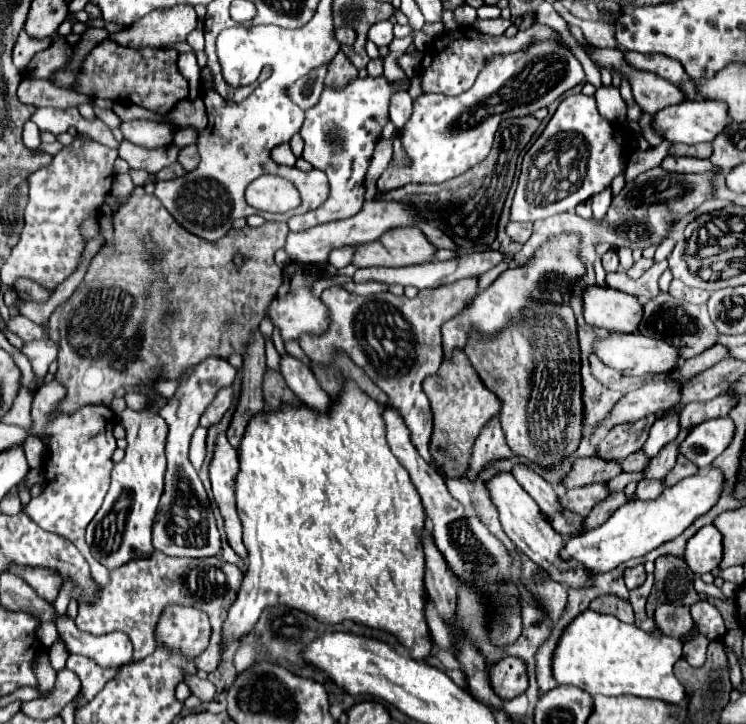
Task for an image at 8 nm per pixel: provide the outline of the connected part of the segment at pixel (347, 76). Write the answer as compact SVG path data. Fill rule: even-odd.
M340 50L334 60L328 64L328 72L326 72L326 82L334 84L334 86L342 86L348 80L356 78L358 70L354 68L354 64L348 60L348 56Z

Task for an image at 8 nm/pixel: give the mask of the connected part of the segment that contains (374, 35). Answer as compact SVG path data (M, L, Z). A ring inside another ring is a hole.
M376 22L370 30L368 30L368 38L376 44L376 46L384 46L392 42L392 22Z

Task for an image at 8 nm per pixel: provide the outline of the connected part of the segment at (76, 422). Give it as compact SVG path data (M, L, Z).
M56 380L50 384L42 384L36 390L34 402L32 402L32 420L34 420L34 432L36 434L48 434L48 448L46 448L46 492L28 502L24 512L44 530L58 532L66 536L86 558L92 570L92 578L96 578L100 584L106 584L108 570L92 558L90 548L84 542L84 530L102 506L102 500L110 486L110 472L114 468L112 454L116 450L116 440L112 436L112 428L116 424L116 414L110 408L92 404L76 410L74 414L60 414L56 420L48 420L48 416L54 412L56 404L66 396L64 386L60 386Z

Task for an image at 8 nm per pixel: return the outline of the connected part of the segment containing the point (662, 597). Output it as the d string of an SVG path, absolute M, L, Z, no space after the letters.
M660 556L656 560L654 576L656 582L646 604L648 616L654 614L654 608L658 604L690 606L694 604L694 598L698 598L698 592L694 590L694 572L686 566L686 560L682 556Z

